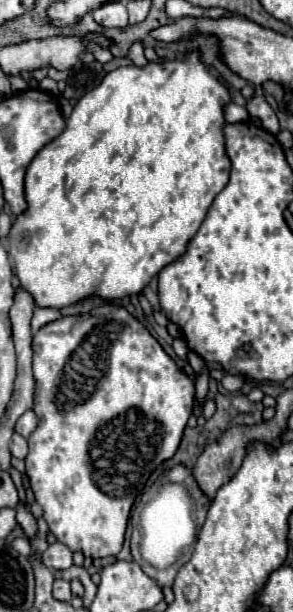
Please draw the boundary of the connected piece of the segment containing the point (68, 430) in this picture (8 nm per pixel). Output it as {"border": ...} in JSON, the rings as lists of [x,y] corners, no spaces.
{"border":[[[104,304],[92,310],[88,316],[64,316],[62,320],[50,322],[42,326],[34,334],[32,342],[34,350],[34,380],[36,380],[36,390],[34,390],[34,412],[38,416],[38,428],[34,434],[28,438],[30,452],[26,456],[26,474],[30,478],[30,488],[36,494],[36,502],[44,510],[44,520],[48,522],[50,532],[56,536],[58,542],[66,544],[72,552],[82,550],[86,558],[106,558],[106,556],[116,556],[122,550],[124,542],[124,532],[126,524],[130,518],[130,510],[134,506],[136,496],[140,496],[146,480],[150,474],[166,460],[170,460],[182,440],[182,432],[186,428],[186,422],[192,414],[192,404],[194,404],[194,380],[186,378],[176,362],[162,350],[162,346],[150,336],[150,332],[132,316],[128,314],[122,306],[114,304]]]}

